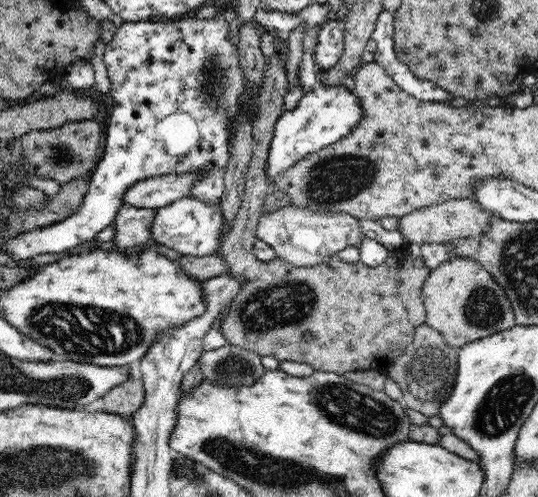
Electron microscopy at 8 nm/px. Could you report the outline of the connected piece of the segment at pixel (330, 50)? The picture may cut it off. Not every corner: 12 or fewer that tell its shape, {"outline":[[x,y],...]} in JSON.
{"outline":[[325,22],[314,48],[317,69],[332,68],[344,51],[344,24]]}

